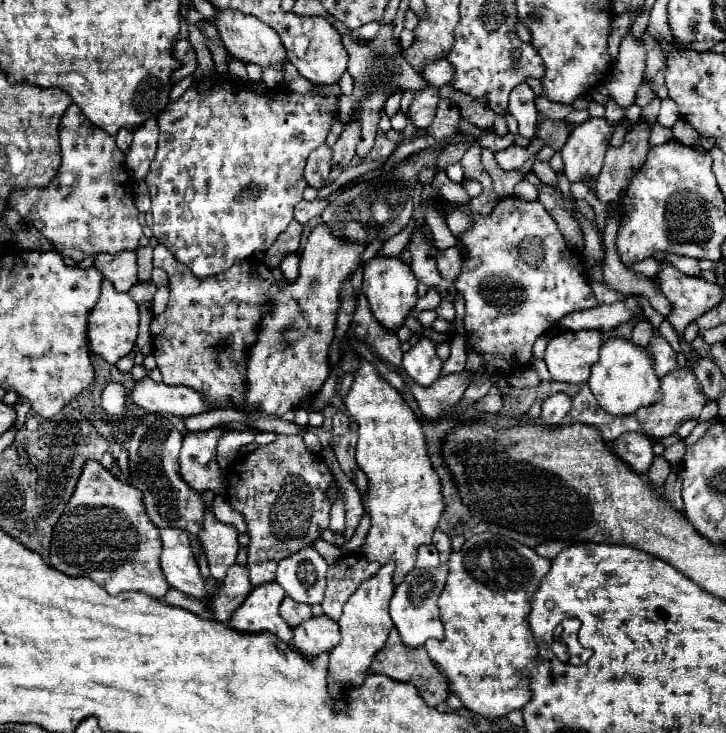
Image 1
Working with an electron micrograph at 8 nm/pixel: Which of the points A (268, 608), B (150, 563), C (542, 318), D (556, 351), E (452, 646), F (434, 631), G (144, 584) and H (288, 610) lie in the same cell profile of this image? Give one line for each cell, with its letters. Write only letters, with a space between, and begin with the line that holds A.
A
B G
C
D
E
F
H

